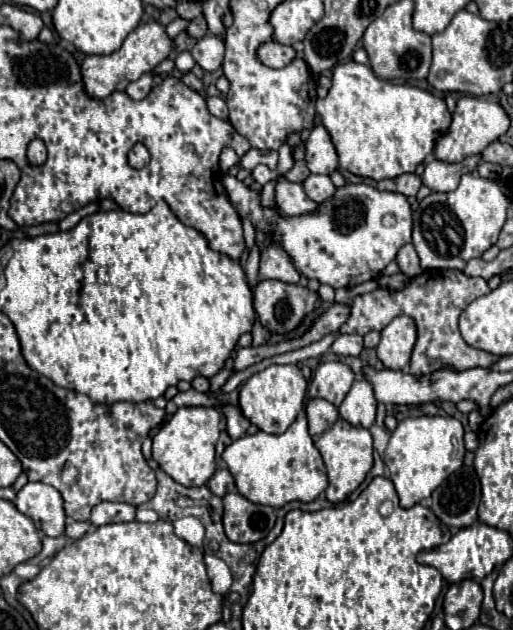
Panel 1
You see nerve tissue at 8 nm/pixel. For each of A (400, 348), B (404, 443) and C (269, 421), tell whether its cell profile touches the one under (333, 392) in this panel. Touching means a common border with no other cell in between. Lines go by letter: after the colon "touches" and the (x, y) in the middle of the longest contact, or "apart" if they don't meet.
A: apart
B: apart
C: touches (306, 390)

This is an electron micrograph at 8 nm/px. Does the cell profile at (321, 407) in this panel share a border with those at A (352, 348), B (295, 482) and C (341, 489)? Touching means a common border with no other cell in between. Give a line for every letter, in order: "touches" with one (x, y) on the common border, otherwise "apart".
A: apart
B: touches (307, 427)
C: touches (326, 430)

